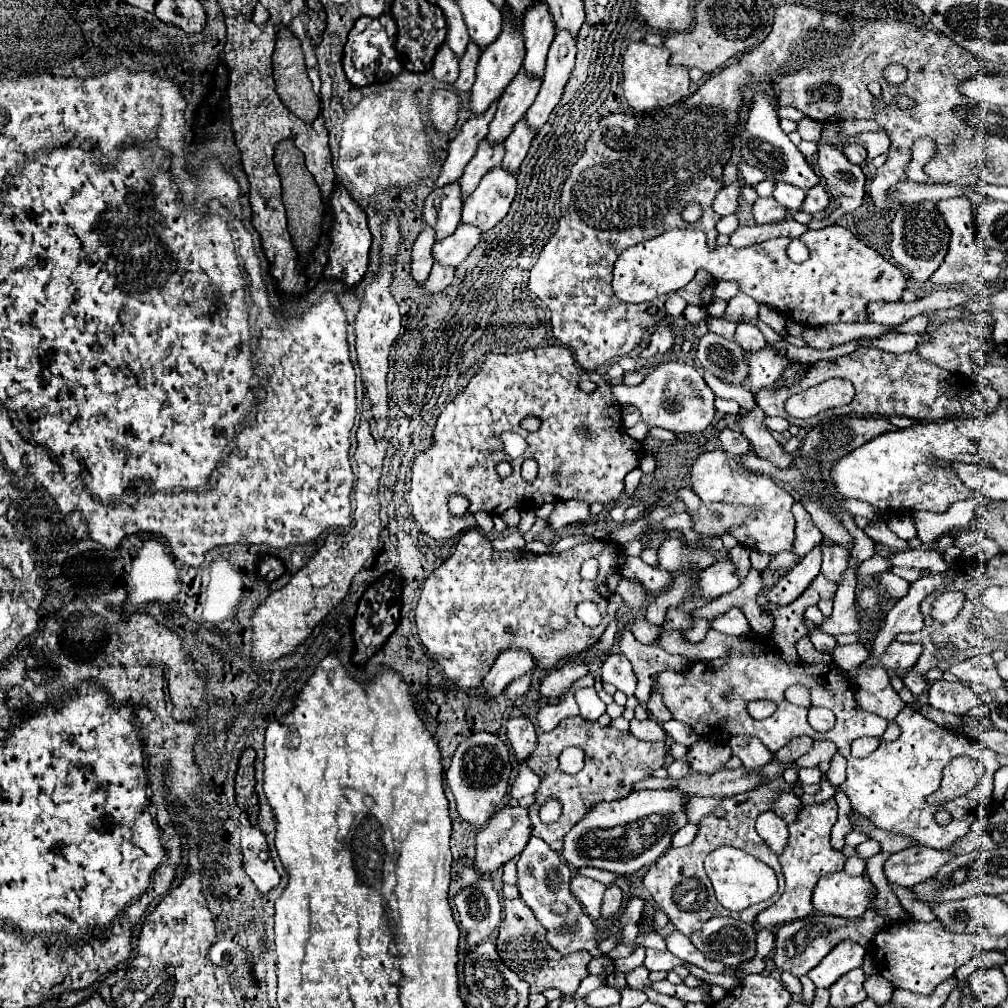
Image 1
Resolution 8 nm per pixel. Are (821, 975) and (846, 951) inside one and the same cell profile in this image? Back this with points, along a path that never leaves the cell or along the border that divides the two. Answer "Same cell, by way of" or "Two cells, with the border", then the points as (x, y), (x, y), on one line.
Same cell, by way of (836, 966)

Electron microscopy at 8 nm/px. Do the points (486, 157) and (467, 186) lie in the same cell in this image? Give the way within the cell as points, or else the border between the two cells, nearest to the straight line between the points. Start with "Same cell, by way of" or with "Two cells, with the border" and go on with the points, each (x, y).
Same cell, by way of (478, 171)

